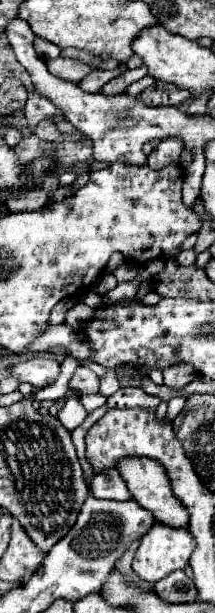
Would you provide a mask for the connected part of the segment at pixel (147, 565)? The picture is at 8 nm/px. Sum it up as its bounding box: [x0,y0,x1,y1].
[132,522,194,584]

